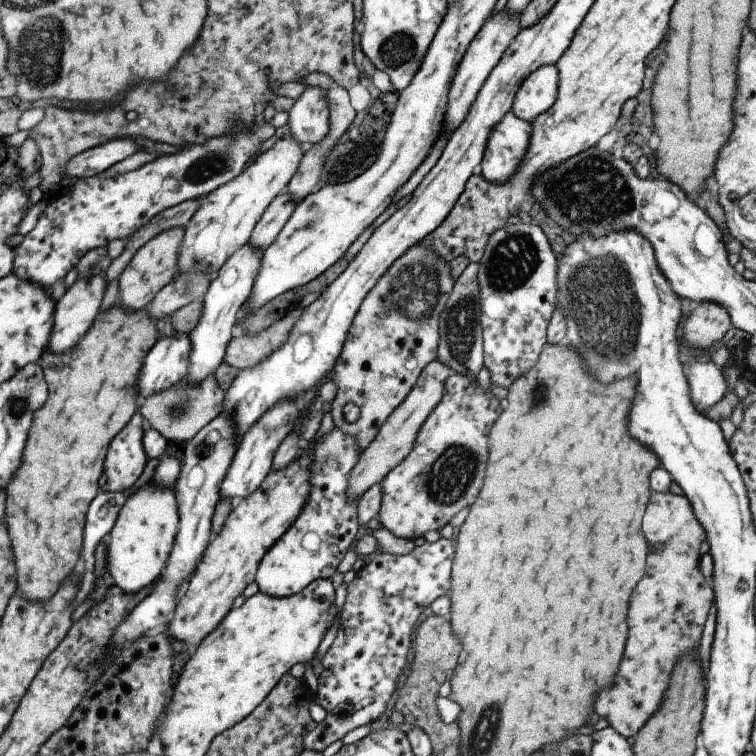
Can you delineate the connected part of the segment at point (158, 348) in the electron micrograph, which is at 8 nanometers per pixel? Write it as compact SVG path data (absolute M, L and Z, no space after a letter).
M175 328L175 332L177 335L159 336L146 354L136 380L136 391L140 399L146 399L146 396L170 387L172 384L179 382L182 376L186 374L190 353L189 333L179 333L177 328Z

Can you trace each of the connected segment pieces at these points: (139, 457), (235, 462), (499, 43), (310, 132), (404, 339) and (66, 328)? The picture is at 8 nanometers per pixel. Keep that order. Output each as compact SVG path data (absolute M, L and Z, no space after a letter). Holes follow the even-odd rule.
M135 411L129 422L109 442L103 472L97 480L99 490L124 493L135 484L148 461L142 443L143 427L143 418Z
M281 399L273 403L249 427L236 446L231 464L219 485L220 496L228 496L235 503L237 500L250 495L262 480L272 470L272 458L276 448L281 444L284 436L292 430L298 416L299 402L293 399Z
M505 9L497 10L493 16L490 16L481 25L478 33L468 44L467 50L463 53L461 62L458 64L449 87L446 107L444 108L444 120L441 122L441 133L444 133L446 130L452 132L465 118L465 115L468 113L467 108L474 101L479 87L483 84L487 75L493 70L493 67L499 62L501 55L505 52L509 43L520 31L520 20L518 18L517 13L511 14L509 11L506 12Z
M309 85L289 108L286 123L290 135L300 146L308 148L328 133L328 108L323 96L325 93L325 89Z
M415 244L393 261L360 302L331 370L336 395L329 412L334 426L350 436L359 451L374 439L391 411L408 395L418 374L426 364L434 360L438 343L438 318L443 305L448 301L447 295L450 294L453 283L448 263L428 251L424 245ZM347 402L359 408L359 416L352 423L345 422L341 415L341 408Z
M95 275L86 279L77 279L70 287L66 288L64 295L57 301L54 325L45 349L59 354L68 351L79 342L99 311L99 303L106 285L106 278L103 275Z

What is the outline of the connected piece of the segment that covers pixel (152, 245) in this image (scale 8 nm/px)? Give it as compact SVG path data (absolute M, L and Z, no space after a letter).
M171 227L158 232L142 244L120 272L118 282L119 305L124 311L135 311L147 306L153 297L177 273L178 256L184 227Z

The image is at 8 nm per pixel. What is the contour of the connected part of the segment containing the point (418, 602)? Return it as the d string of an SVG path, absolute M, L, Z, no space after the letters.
M439 537L435 542L425 541L420 546L413 547L411 552L408 552L406 555L393 556L381 551L376 551L368 558L366 564L356 572L354 578L346 584L346 596L342 611L340 612L336 636L331 642L331 645L327 648L326 653L323 654L321 659L322 670L318 678L316 678L316 691L312 694L312 696L317 699L317 704L321 705L327 711L327 715L321 722L316 723L314 728L303 737L304 749L321 752L326 746L329 746L329 743L343 738L352 728L361 726L362 724L370 724L379 715L387 714L391 702L393 701L393 694L395 690L398 690L395 686L397 684L397 678L401 676L401 668L403 668L403 664L405 664L405 658L407 658L407 650L409 650L409 643L411 640L409 636L411 636L411 630L413 630L413 626L415 626L415 620L419 618L419 614L421 614L433 600L437 597L447 595L450 591L450 566L453 559L454 548L451 546L449 539L444 539L442 537Z

